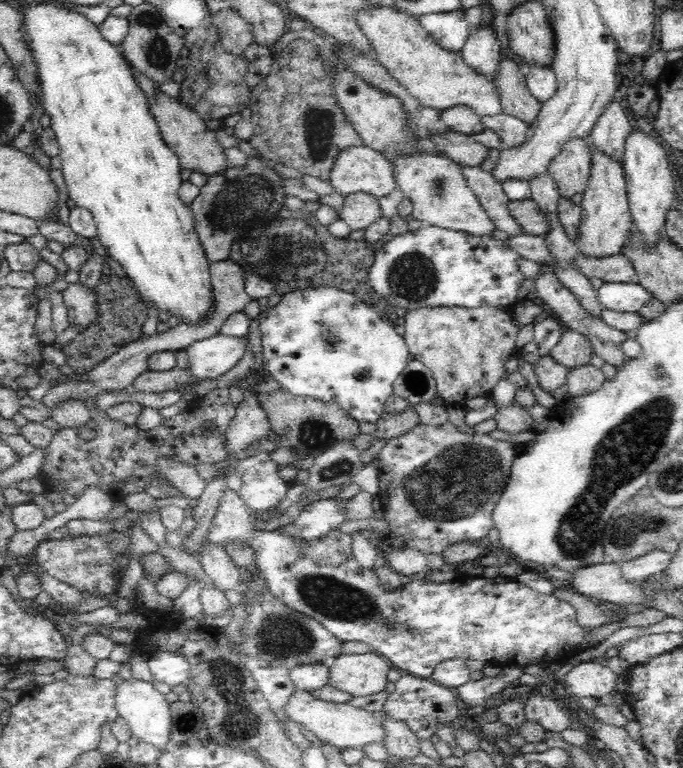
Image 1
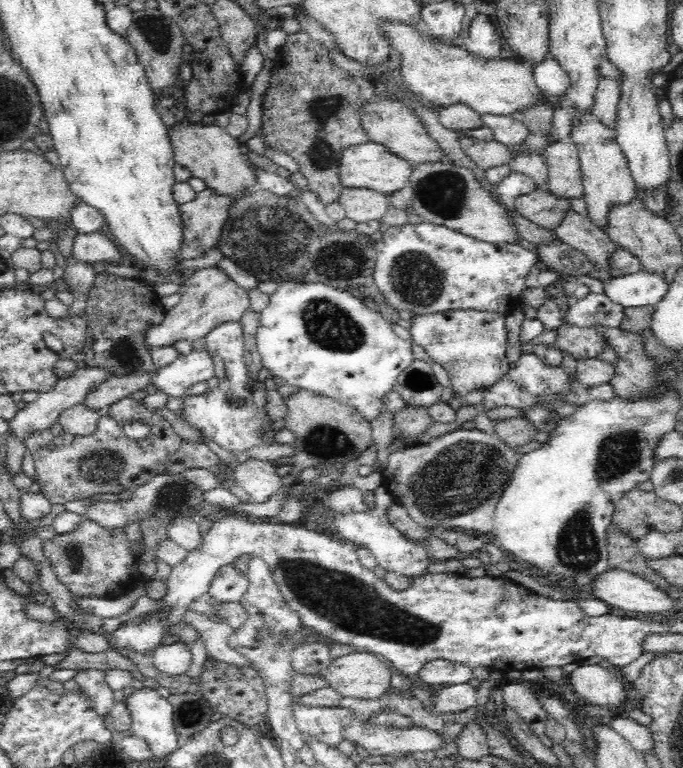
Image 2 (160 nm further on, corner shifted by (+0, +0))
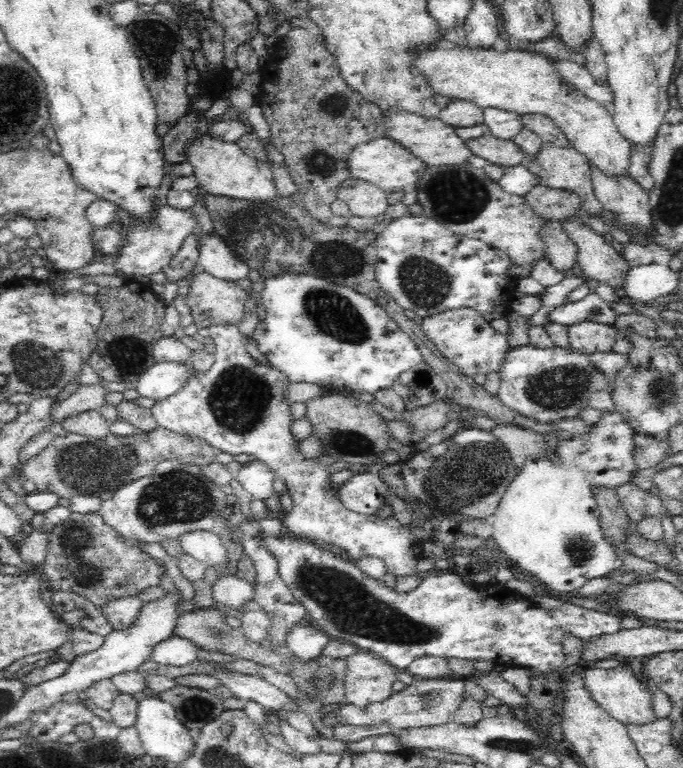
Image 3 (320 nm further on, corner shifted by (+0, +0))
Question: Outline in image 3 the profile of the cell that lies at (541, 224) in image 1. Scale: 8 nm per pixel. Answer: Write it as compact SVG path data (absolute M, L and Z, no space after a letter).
M544 185L535 186L524 200L533 214L546 222L570 220L581 208L580 197L572 191L562 191Z

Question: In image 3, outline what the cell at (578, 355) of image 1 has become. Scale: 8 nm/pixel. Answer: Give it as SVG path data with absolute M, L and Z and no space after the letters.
M586 321L568 327L569 345L579 354L611 352L619 337L613 325L604 323Z

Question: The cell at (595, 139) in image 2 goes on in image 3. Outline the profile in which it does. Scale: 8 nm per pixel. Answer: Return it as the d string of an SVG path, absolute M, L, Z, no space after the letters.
M439 45L430 49L430 52L422 51L422 54L413 56L413 66L416 66L419 74L428 82L433 94L456 100L467 100L476 104L482 110L490 107L498 107L502 111L515 112L519 115L540 113L548 116L556 126L568 137L570 144L580 154L584 155L585 162L592 164L600 170L607 178L624 178L630 174L631 152L630 143L620 135L612 113L596 100L592 100L584 93L570 87L568 83L560 81L560 75L556 71L556 60L537 53L536 51L525 51L520 48L510 47L505 52L495 49L479 49L459 47L457 45Z

